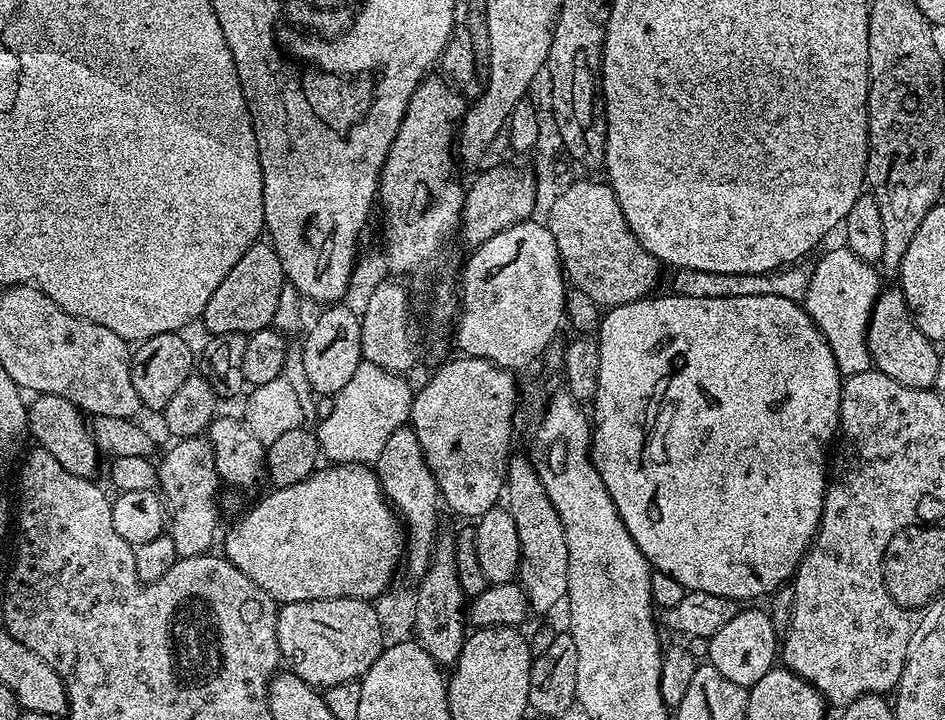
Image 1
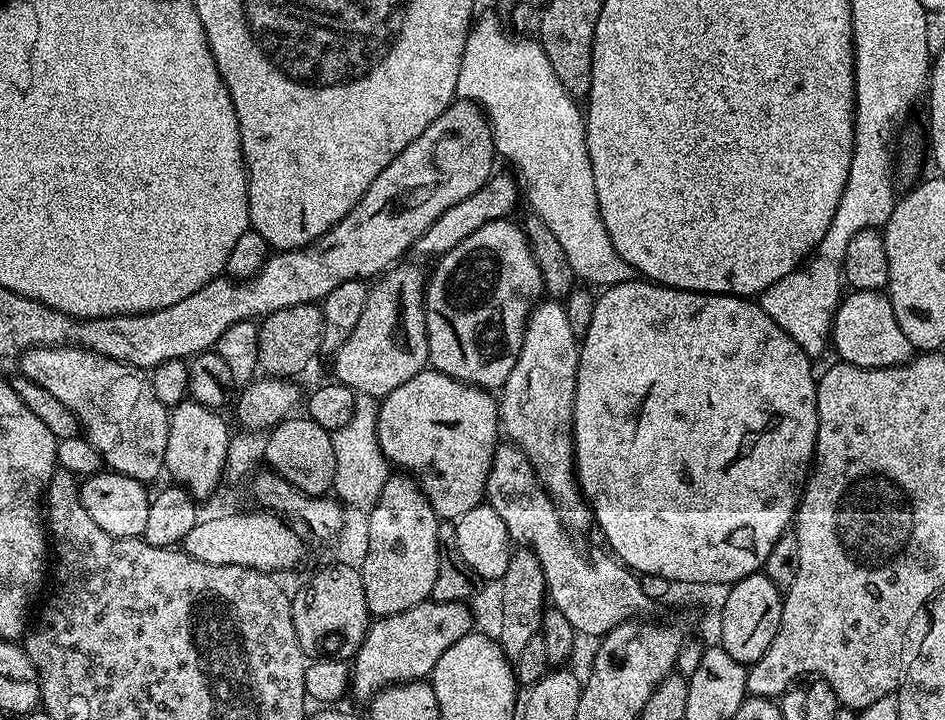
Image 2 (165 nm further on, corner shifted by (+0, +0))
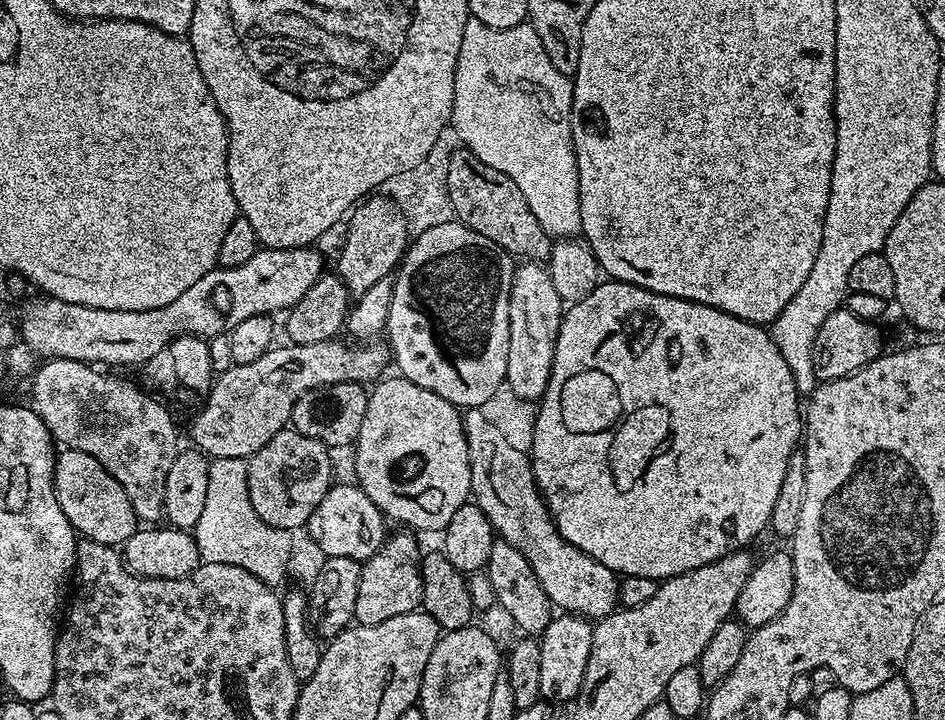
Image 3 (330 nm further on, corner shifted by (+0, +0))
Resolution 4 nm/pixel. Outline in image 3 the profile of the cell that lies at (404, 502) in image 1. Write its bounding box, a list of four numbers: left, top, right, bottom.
[354,530,424,624]

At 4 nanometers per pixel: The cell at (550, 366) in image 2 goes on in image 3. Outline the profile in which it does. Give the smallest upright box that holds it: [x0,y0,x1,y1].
[506,262,566,402]

